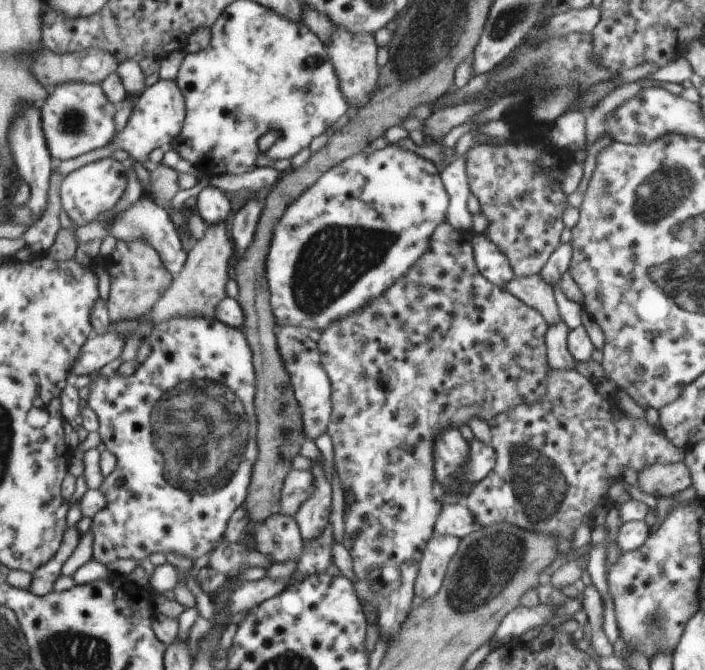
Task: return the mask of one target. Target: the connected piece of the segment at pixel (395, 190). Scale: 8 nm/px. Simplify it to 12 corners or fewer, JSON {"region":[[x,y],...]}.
{"region":[[389,144],[274,234],[279,327],[324,330],[428,252],[448,193]]}

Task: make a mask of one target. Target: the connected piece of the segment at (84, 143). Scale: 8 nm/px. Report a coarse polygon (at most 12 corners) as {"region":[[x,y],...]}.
{"region":[[69,82],[42,104],[57,163],[105,148],[121,106]]}

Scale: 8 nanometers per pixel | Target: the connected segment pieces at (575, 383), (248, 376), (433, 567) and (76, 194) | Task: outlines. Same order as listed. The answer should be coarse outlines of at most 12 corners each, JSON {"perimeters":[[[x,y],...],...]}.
{"perimeters":[[[550,370],[489,422],[497,464],[463,503],[482,527],[558,538],[626,468],[685,451]],[[208,316],[154,329],[87,406],[118,456],[102,564],[202,558],[250,500],[257,365]],[[434,536],[422,557],[417,594],[441,588],[460,539]],[[92,162],[66,177],[63,209],[77,229],[112,212],[128,162]]]}

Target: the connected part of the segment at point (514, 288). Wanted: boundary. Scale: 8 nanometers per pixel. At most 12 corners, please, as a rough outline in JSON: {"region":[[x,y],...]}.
{"region":[[540,273],[515,276],[506,291],[536,309],[550,326],[561,321],[554,292]]}

